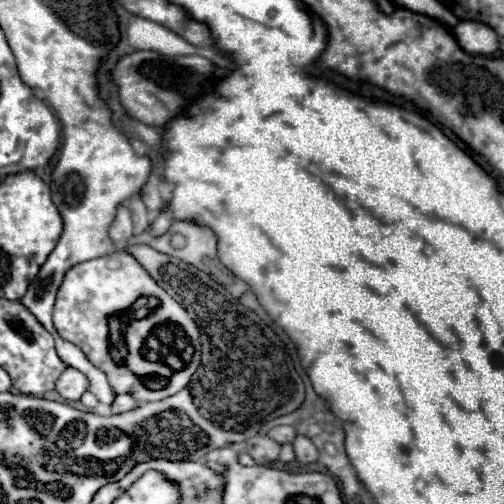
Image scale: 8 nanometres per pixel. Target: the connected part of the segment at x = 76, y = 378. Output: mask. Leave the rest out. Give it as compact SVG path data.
M66 368L56 382L56 390L66 400L80 400L80 396L88 390L88 380L76 368Z

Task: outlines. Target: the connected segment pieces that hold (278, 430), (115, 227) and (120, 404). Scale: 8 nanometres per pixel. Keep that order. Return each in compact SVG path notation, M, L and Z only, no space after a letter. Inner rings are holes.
M276 426L268 432L268 436L280 444L286 444L286 442L294 442L296 438L296 430L292 426Z
M126 206L118 208L116 220L110 226L110 238L112 240L128 240L132 238L132 216Z
M118 394L114 404L112 404L112 412L114 414L122 414L122 412L130 412L138 408L138 400L134 400L130 394Z

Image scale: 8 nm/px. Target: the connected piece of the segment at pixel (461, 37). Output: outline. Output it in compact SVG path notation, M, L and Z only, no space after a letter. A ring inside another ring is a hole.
M462 20L454 28L454 36L458 44L470 54L494 54L498 50L498 34L482 22L476 20Z

